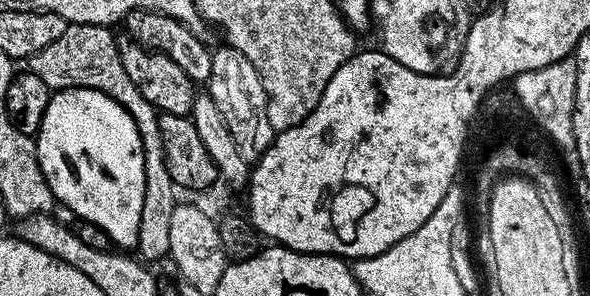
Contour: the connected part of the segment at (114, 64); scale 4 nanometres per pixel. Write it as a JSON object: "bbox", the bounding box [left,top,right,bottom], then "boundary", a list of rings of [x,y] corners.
{"bbox":[29,24,180,262],"boundary":[[[67,24],[64,35],[56,39],[56,43],[48,43],[33,57],[29,58],[29,72],[40,75],[44,79],[46,86],[51,91],[60,89],[95,89],[101,93],[106,93],[116,103],[120,103],[132,115],[136,123],[136,131],[140,131],[140,143],[144,151],[144,207],[140,207],[140,231],[138,232],[138,244],[136,253],[143,262],[158,261],[161,257],[165,258],[170,251],[170,235],[172,228],[172,211],[180,203],[180,190],[174,184],[172,175],[168,175],[168,167],[164,163],[164,139],[160,139],[160,123],[158,122],[159,112],[154,108],[152,103],[140,95],[140,90],[136,88],[136,83],[128,79],[124,71],[124,63],[120,63],[120,51],[118,50],[119,38],[114,37],[115,30],[105,25],[71,25]]]}

